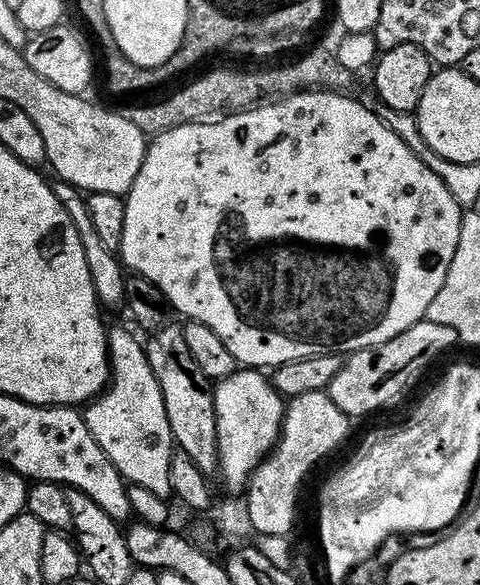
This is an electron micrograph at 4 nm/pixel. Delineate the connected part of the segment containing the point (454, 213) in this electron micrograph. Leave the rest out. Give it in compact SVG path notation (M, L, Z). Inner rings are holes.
M321 89L295 91L292 95L283 95L280 99L263 101L246 108L245 111L227 113L213 121L181 123L172 129L161 131L159 135L153 136L147 142L144 161L140 165L140 171L136 173L136 181L132 181L129 191L124 196L126 201L124 233L120 237L120 245L117 249L123 268L127 272L143 275L146 282L156 285L167 304L173 310L175 307L180 314L186 315L182 317L195 323L208 325L208 329L212 329L212 333L216 333L216 337L224 340L228 353L232 353L235 364L241 365L243 368L273 369L279 367L284 361L296 361L296 357L312 357L316 353L332 353L333 355L353 353L365 347L375 347L384 341L392 341L392 337L404 333L404 329L408 329L413 323L421 323L426 319L426 310L436 293L440 292L440 287L444 285L445 277L448 275L448 265L452 265L452 253L456 253L456 241L460 241L460 221L464 209L458 204L456 197L452 197L452 193L448 193L448 185L444 185L444 181L440 181L440 177L436 177L436 173L432 173L432 169L428 169L428 165L424 165L420 161L420 157L411 153L408 145L404 141L400 141L400 137L396 137L396 133L392 133L392 129L388 129L388 125L382 122L381 117L378 116L377 110L371 109L369 111L360 100L353 99L354 97L350 93ZM297 187L342 187L342 199L338 195L309 195L306 191L298 192Z

